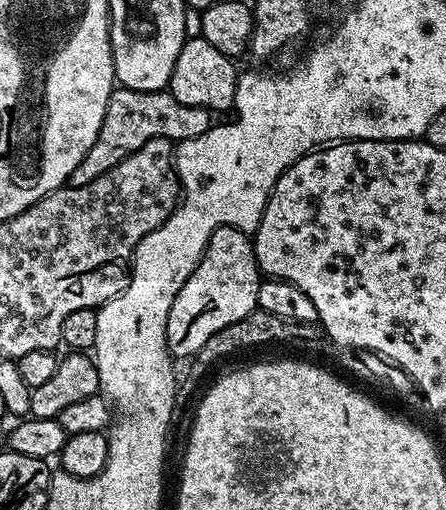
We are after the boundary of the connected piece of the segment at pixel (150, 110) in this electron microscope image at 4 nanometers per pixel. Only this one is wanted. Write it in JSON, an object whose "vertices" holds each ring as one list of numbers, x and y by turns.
{"vertices":[[117,89,109,100,105,120,101,126,99,142,90,155,93,171,103,172,109,166,117,166,142,144,155,138,167,138,173,144,179,144,197,138,212,129,213,115,206,108,182,104,167,89,162,90,125,90]]}

